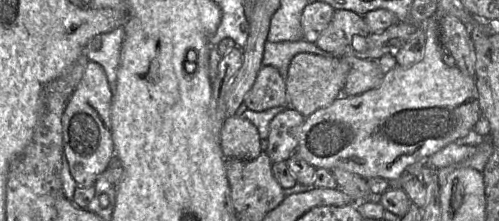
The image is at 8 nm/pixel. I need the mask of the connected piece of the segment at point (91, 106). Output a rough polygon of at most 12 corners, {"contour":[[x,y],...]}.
{"contour":[[89,61],[61,118],[77,187],[113,156],[112,93]]}

